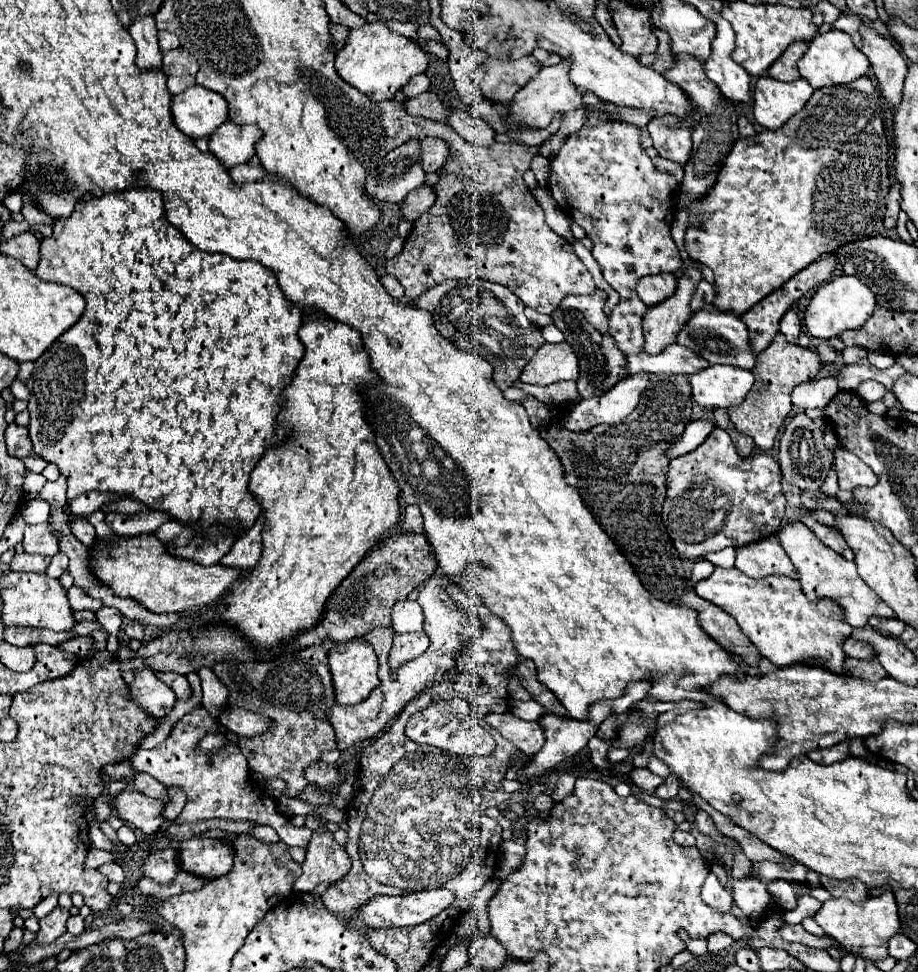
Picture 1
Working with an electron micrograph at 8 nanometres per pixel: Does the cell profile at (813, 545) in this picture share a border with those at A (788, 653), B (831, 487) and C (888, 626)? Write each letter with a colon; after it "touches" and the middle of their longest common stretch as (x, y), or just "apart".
A: touches (829, 599)
B: apart
C: touches (879, 616)

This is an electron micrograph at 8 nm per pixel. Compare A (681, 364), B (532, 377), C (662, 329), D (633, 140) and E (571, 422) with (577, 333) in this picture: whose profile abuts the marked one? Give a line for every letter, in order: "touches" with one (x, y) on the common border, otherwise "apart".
A: touches (623, 366)
B: touches (577, 357)
C: apart
D: touches (613, 339)
E: touches (606, 391)

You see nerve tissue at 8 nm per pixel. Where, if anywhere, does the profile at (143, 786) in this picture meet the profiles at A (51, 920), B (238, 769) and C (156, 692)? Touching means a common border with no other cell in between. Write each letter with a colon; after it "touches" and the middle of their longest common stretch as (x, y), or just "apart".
A: apart
B: touches (153, 777)
C: apart

